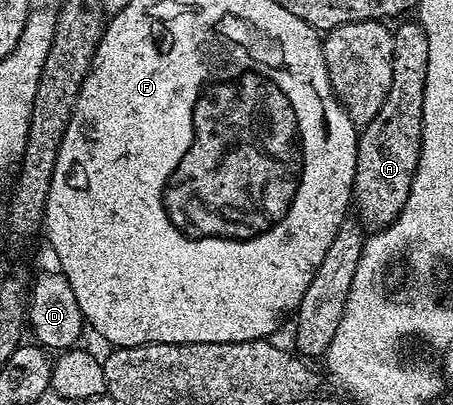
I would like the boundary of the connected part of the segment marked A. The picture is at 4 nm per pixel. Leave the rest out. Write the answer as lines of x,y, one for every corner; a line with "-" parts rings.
399,21
392,36
392,88
367,126
358,135
356,176
352,195
353,213
358,213
367,231
383,230
396,220
408,198
422,147
424,80
428,72
428,36
416,21

